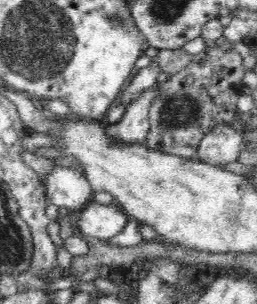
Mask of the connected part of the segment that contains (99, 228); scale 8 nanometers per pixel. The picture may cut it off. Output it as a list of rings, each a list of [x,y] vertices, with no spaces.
[[[90,203],[80,212],[76,223],[83,238],[93,237],[107,242],[123,230],[127,216],[116,203],[109,206]]]

